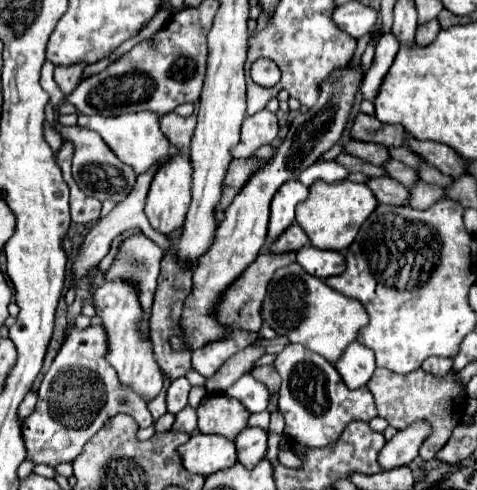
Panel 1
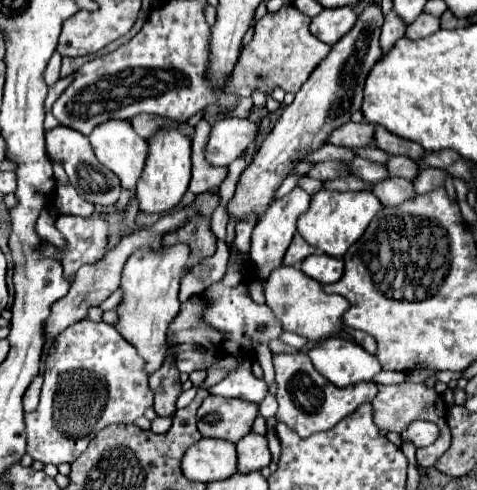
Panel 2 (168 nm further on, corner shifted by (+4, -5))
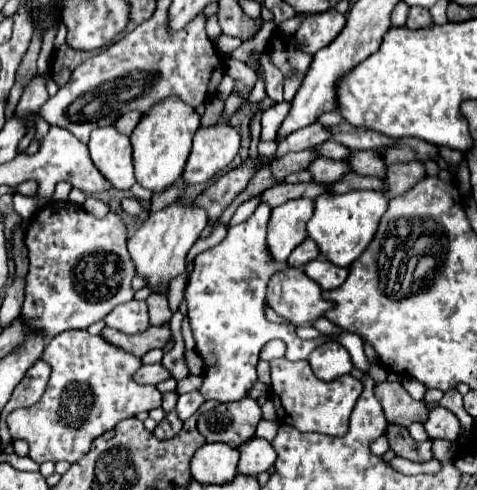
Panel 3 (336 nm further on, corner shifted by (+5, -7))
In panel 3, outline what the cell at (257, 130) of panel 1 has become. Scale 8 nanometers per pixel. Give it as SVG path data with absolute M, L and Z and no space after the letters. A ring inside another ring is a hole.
M230 125L200 127L194 135L194 145L186 161L182 181L186 185L206 183L216 173L226 169L240 149L240 133Z

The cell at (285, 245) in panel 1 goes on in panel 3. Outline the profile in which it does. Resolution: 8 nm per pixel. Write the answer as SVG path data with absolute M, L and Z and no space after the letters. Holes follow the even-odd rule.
M306 239L302 245L298 245L290 257L288 257L288 265L290 267L304 267L308 261L318 259L320 257L320 249L312 239Z

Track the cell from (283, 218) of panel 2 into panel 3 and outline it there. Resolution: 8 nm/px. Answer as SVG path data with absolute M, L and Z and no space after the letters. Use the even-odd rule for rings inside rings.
M294 199L272 209L268 223L268 249L278 261L286 261L292 249L308 237L306 223L310 221L312 211L312 199Z

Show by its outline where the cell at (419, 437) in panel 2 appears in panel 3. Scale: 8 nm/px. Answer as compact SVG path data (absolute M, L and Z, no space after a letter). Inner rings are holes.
M436 407L430 411L426 423L424 423L430 439L450 439L456 441L458 433L460 433L460 421L458 417L444 409L444 407Z

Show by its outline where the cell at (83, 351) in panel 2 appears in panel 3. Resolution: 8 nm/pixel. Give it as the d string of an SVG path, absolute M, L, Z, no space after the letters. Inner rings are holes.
M64 331L48 341L42 361L50 363L52 375L38 403L26 409L14 409L6 417L12 439L26 439L30 457L36 463L68 461L76 463L88 453L92 441L114 429L120 421L140 411L160 407L162 393L154 385L138 385L130 375L142 365L138 357L118 351L100 335L82 331Z

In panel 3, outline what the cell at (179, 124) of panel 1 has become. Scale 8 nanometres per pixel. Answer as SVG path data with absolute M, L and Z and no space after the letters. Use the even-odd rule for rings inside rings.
M126 111L126 113L122 113L122 115L116 119L114 127L116 127L118 131L122 131L124 135L130 135L130 133L134 131L134 127L138 125L140 117L142 117L142 113L138 113L138 111Z

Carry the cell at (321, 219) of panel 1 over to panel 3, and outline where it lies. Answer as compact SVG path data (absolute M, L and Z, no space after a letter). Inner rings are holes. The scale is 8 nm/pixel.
M350 191L344 195L322 193L316 199L316 209L308 221L308 237L318 243L320 253L338 267L350 267L370 245L378 231L380 217L388 209L388 199L382 191Z

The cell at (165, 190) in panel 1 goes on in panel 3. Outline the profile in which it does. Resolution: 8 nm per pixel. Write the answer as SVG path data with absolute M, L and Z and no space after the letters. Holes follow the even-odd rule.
M178 97L158 101L142 115L142 121L132 131L130 141L134 149L134 171L142 187L150 191L164 191L182 177L182 167L190 155L192 137L200 127L200 115Z

